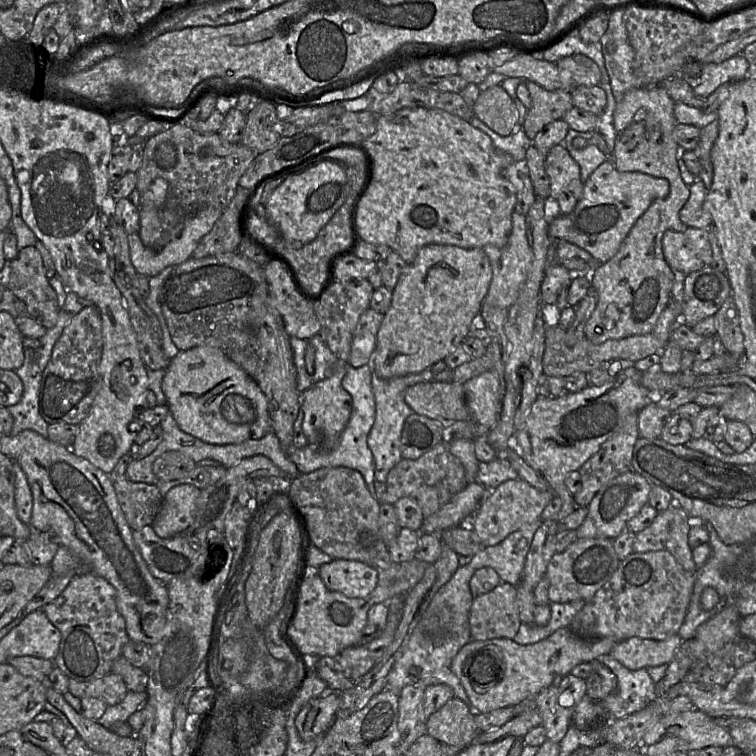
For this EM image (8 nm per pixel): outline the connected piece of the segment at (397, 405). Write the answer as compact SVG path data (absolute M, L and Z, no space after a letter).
M427 368L419 373L408 374L401 377L382 379L375 373L372 374L371 386L376 404L376 417L368 435L367 443L375 462L375 480L386 482L387 475L401 459L401 433L406 418L414 411L404 400L405 390L417 383L428 381L452 381L453 369L447 368L437 374Z

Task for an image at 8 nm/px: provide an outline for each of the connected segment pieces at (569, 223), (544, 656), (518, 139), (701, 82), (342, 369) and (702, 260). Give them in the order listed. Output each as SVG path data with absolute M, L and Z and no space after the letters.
M605 161L584 182L581 199L569 214L549 223L552 241L566 241L588 251L600 264L618 252L623 240L640 216L658 198L670 192L669 182L641 172L620 172L612 161Z
M569 627L559 628L547 638L530 645L520 645L506 638L471 640L459 650L450 668L468 696L468 706L476 713L487 713L535 698L553 683L556 676L566 676L577 665L608 655L617 642L609 637L586 639L573 633Z
M473 116L470 123L486 133L500 151L511 155L516 162L525 160L528 148L533 145L533 140L526 135L523 127L518 127L518 131L509 136L501 136L476 116Z
M743 53L719 63L702 66L701 74L694 82L696 94L708 97L719 86L748 78L749 62Z
M337 360L331 377L314 383L301 392L301 407L304 412L302 430L312 449L332 451L339 443L340 436L345 429L352 411L352 397L343 388L342 379L346 374L347 361Z
M688 227L684 232L668 230L662 247L666 261L677 274L687 275L713 261L708 228Z

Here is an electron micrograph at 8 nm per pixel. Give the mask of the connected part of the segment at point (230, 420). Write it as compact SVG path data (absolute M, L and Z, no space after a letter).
M197 346L179 351L162 379L167 406L179 428L210 444L238 444L272 431L268 400L258 384L220 349Z

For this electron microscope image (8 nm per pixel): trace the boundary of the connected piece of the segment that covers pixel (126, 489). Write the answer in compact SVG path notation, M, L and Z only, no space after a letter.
M133 450L123 455L109 476L115 489L119 505L125 515L129 526L132 530L138 530L146 525L152 525L156 515L160 510L162 504L162 496L156 484L132 482L127 478L126 468L133 458Z

